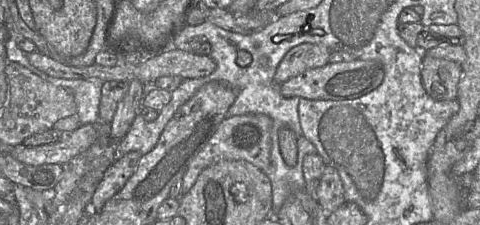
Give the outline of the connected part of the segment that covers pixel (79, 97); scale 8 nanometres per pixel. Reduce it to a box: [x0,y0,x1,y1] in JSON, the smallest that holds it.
[39,75,104,124]

